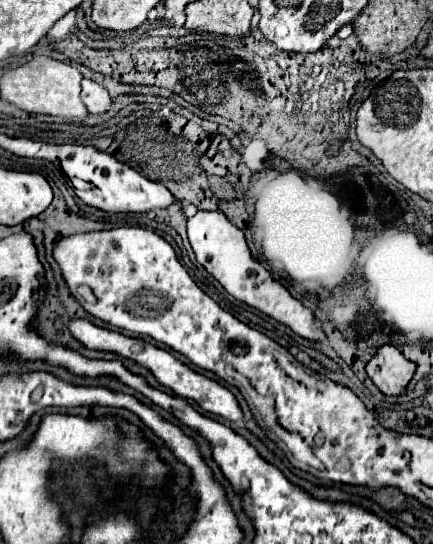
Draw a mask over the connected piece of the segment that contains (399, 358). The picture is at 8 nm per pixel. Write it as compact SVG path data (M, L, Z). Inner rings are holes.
M394 345L380 347L376 357L372 357L366 365L368 377L384 395L404 395L414 371L416 365L404 359L404 355Z

